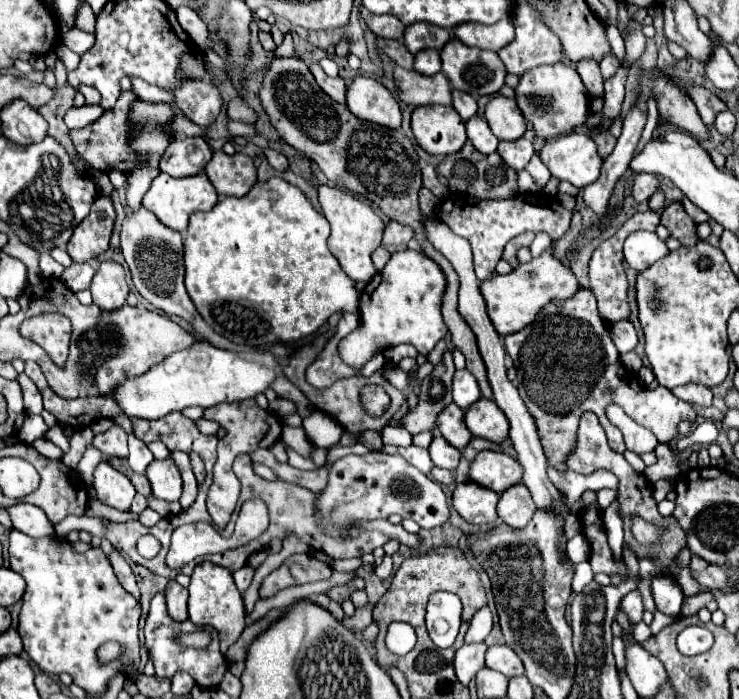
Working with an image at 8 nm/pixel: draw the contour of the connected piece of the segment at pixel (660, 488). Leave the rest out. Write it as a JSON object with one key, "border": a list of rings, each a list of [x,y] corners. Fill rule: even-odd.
{"border":[[[661,479],[652,485],[653,498],[659,503],[666,498],[667,494],[672,490],[671,482],[667,479]]]}

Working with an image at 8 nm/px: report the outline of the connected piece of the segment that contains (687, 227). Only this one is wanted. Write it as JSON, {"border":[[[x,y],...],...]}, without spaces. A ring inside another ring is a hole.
{"border":[[[673,202],[661,210],[661,224],[685,246],[695,246],[699,242],[697,224],[687,216],[681,202]]]}

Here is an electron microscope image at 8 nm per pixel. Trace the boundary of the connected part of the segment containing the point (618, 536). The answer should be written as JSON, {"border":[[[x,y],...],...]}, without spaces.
{"border":[[[615,502],[603,512],[603,516],[605,516],[603,528],[607,532],[607,540],[609,540],[613,558],[615,558],[615,562],[623,562],[623,522],[621,522]]]}

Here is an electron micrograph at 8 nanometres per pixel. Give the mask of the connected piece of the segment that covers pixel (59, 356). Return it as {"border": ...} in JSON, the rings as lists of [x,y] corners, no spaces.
{"border":[[[39,314],[21,322],[19,332],[23,338],[39,344],[49,358],[61,368],[65,366],[71,338],[71,322],[63,314]]]}

